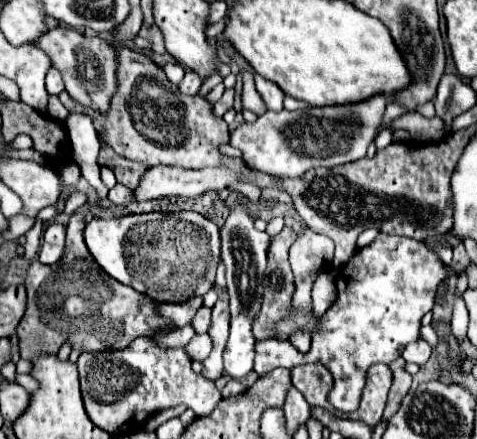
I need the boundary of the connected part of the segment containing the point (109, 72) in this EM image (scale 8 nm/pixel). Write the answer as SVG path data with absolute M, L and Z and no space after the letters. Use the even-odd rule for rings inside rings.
M51 28L47 32L43 32L35 44L51 58L53 66L63 74L65 80L65 90L79 100L85 106L91 106L93 110L99 112L107 112L109 108L109 100L117 90L117 80L115 80L115 52L111 48L109 42L101 40L101 38L91 38L91 36L83 36L73 28Z

